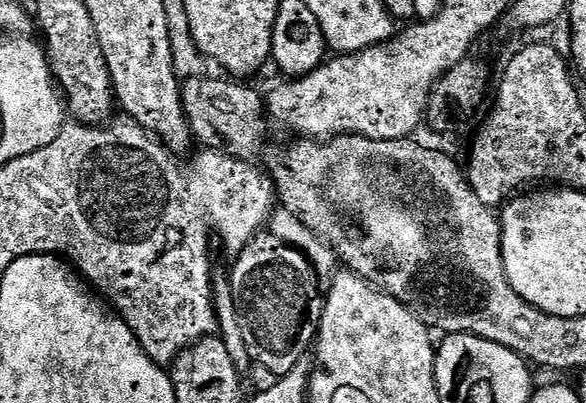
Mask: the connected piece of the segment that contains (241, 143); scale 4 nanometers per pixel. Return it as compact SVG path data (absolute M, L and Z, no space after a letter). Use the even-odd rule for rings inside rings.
M206 74L201 77L194 77L192 80L182 81L181 91L183 93L183 110L185 112L185 118L189 122L189 126L191 127L191 135L194 137L196 141L199 140L204 149L213 151L213 152L224 152L227 156L233 156L236 160L241 160L244 162L250 161L252 158L250 156L255 156L259 151L263 148L263 139L267 136L267 128L269 129L269 117L265 111L265 100L262 95L258 96L257 93L254 92L253 89L247 85L247 82L236 82L231 78L223 78L227 80L214 80L211 74Z

